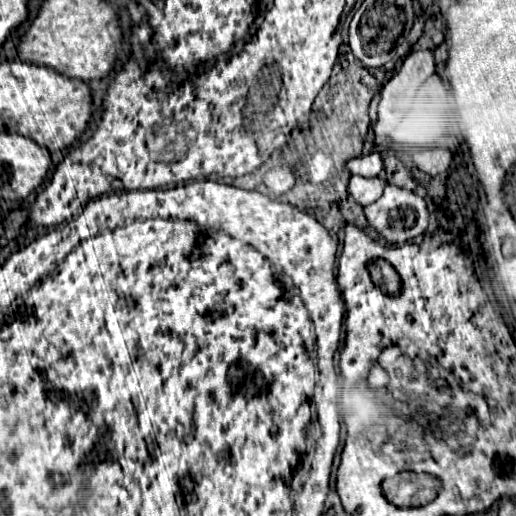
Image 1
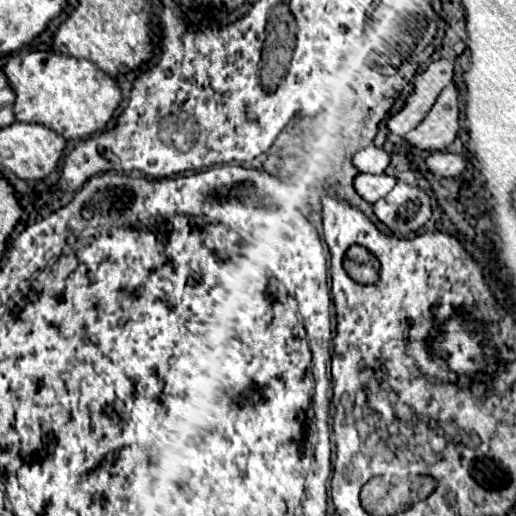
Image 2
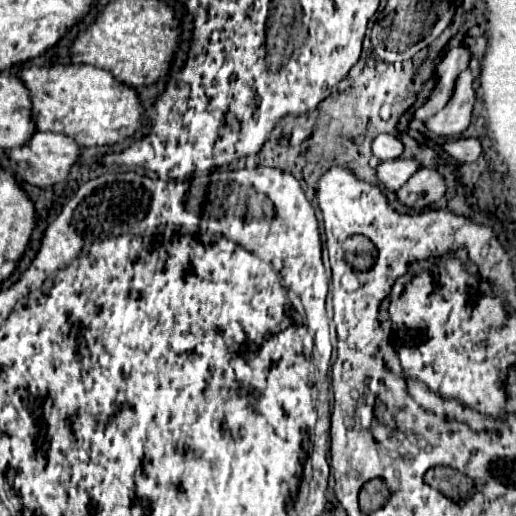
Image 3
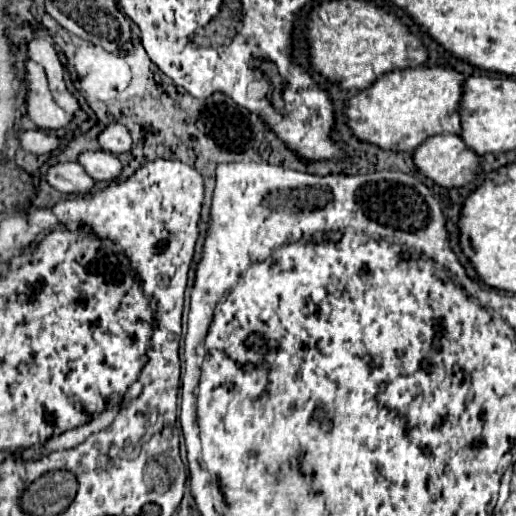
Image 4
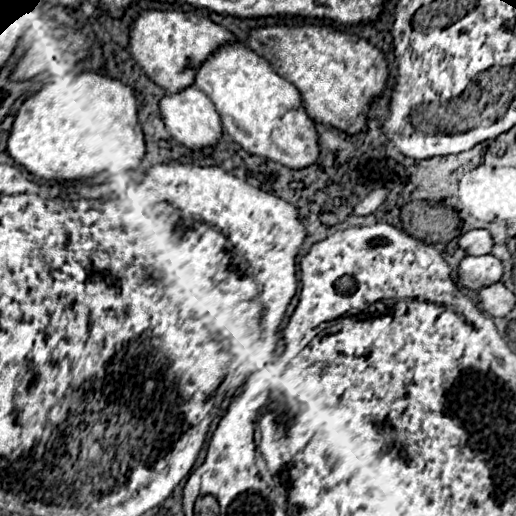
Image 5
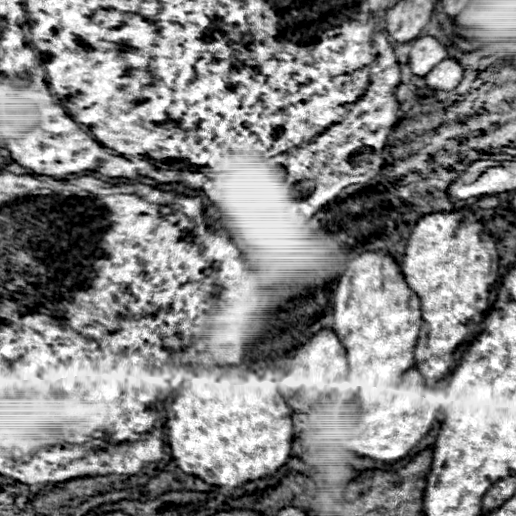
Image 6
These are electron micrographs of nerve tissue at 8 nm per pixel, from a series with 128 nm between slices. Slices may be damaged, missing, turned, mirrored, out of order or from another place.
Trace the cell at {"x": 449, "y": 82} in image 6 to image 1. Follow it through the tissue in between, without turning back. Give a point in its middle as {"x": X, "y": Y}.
{"x": 369, "y": 167}

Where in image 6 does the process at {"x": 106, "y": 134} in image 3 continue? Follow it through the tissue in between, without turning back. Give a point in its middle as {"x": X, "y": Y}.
{"x": 376, "y": 318}

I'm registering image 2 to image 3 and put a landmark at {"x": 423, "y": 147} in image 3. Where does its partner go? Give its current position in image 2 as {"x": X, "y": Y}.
{"x": 420, "y": 154}

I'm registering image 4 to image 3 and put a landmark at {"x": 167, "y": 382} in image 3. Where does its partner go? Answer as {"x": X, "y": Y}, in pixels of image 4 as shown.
{"x": 348, "y": 382}

